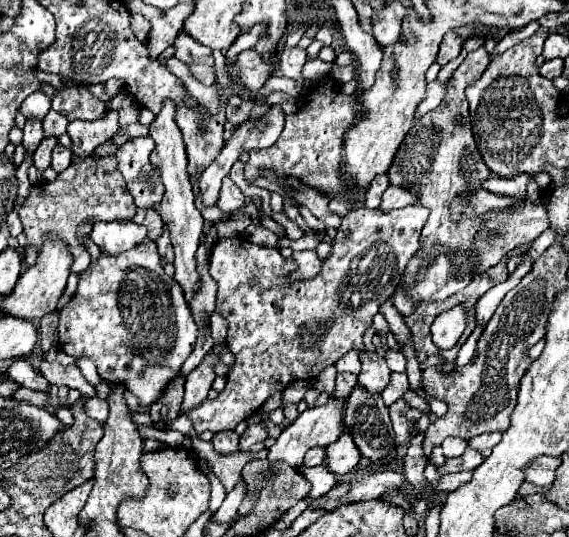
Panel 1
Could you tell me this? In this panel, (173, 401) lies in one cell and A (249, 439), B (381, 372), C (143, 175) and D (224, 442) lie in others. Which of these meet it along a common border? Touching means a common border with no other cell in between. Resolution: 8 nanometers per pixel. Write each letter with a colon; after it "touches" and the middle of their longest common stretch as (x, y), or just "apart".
A: apart
B: apart
C: apart
D: apart

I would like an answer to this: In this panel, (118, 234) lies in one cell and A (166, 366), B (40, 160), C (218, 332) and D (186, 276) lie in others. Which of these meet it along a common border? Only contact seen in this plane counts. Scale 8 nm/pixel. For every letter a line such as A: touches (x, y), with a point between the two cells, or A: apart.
A: touches (125, 250)
B: apart
C: apart
D: apart

